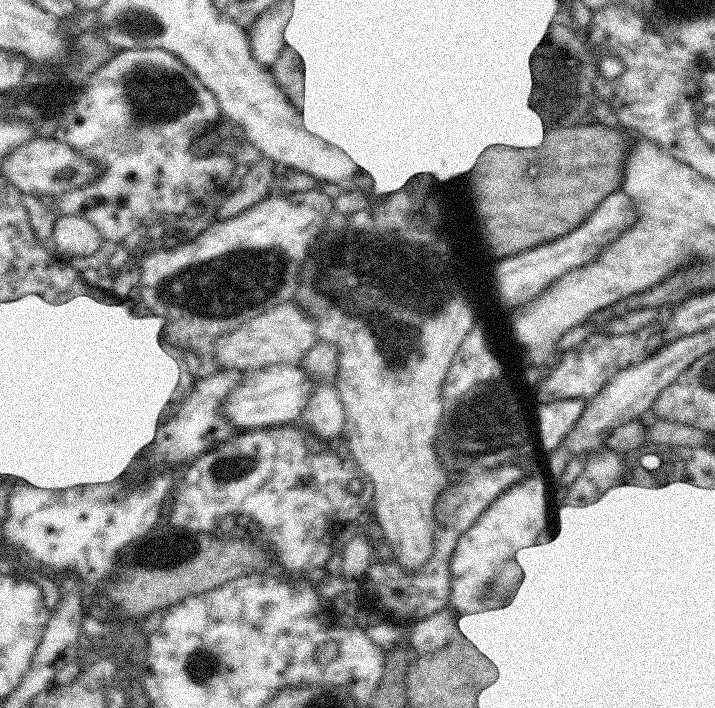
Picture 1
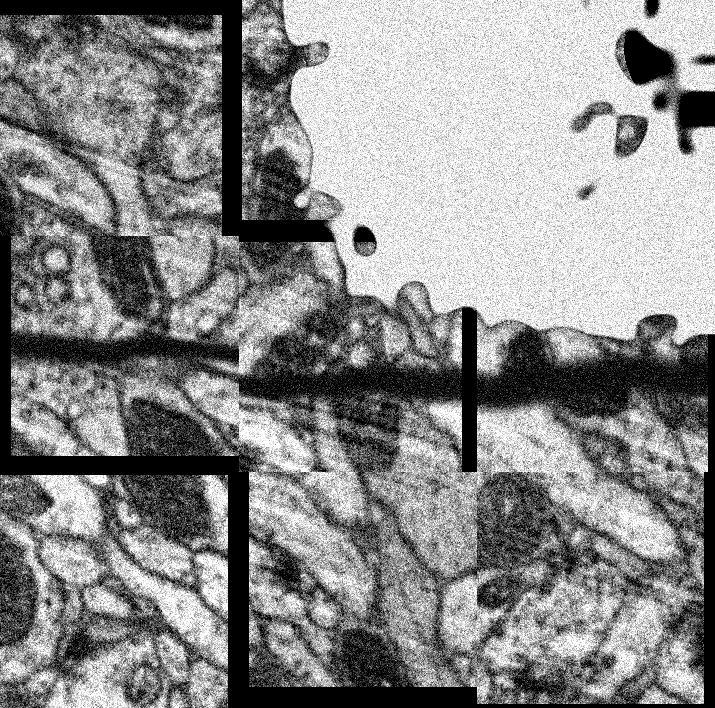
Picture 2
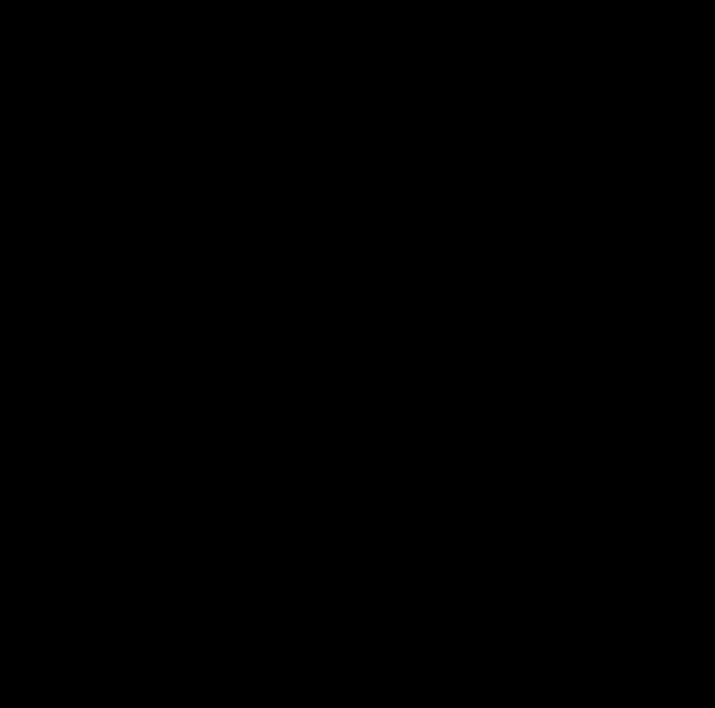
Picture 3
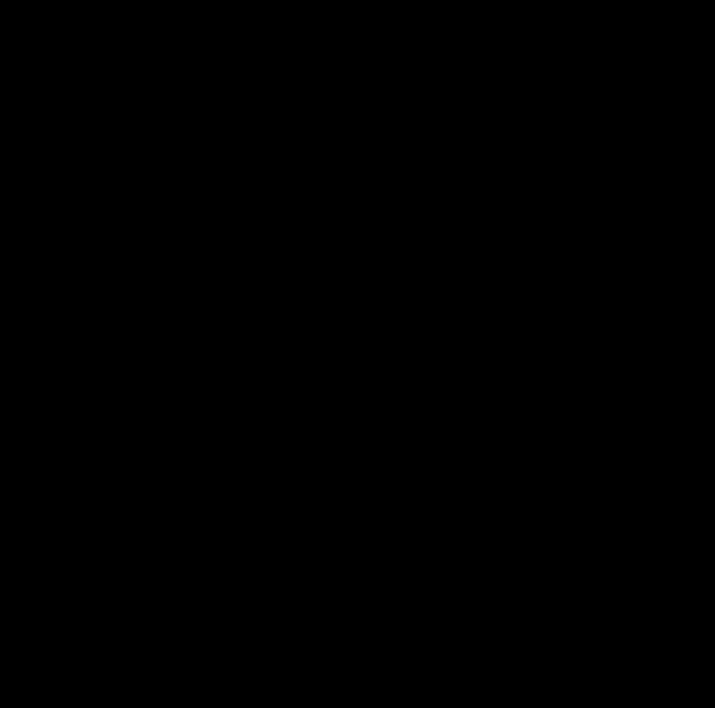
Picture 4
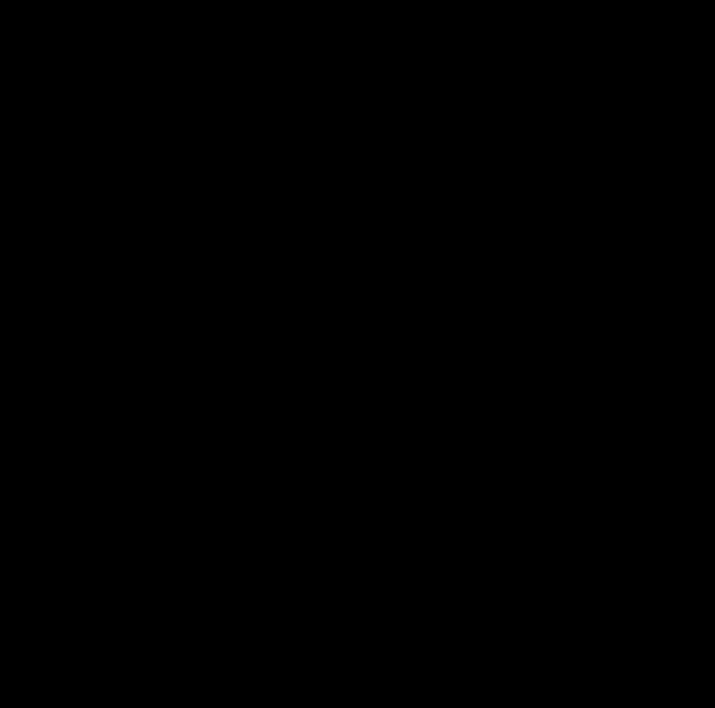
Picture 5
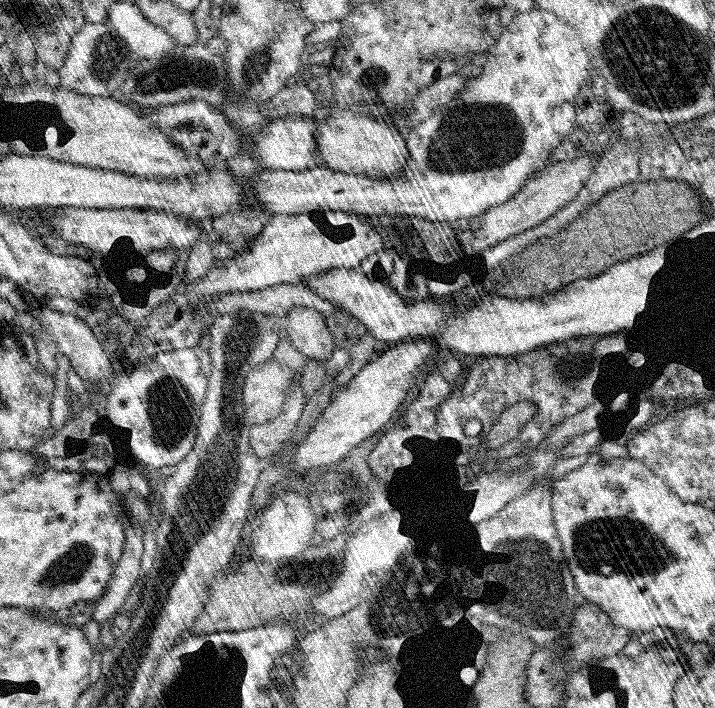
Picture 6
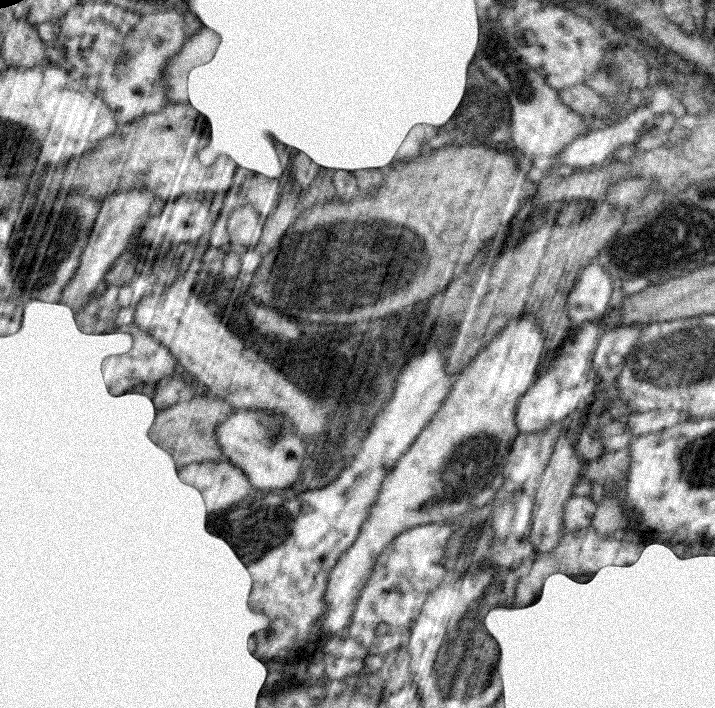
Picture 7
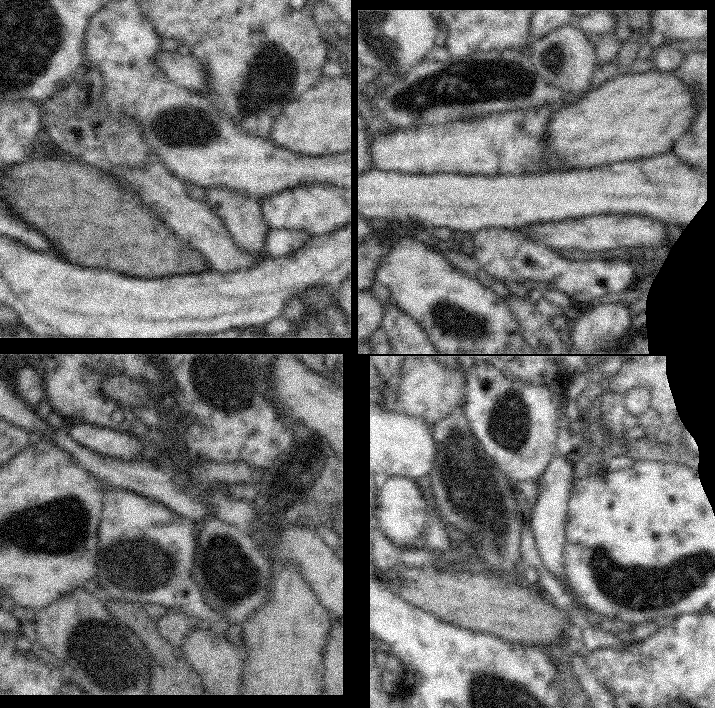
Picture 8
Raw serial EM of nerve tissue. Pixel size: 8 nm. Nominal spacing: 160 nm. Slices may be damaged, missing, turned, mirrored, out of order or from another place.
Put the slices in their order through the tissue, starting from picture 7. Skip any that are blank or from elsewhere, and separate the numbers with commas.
7, 2, 1, 8, 6

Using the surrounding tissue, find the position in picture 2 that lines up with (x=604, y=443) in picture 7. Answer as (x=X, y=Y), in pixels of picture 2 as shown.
(x=163, y=628)

